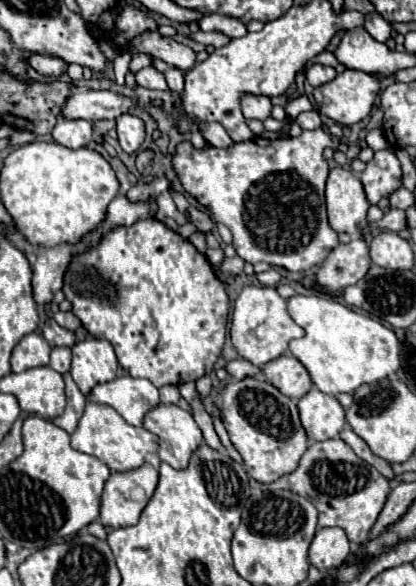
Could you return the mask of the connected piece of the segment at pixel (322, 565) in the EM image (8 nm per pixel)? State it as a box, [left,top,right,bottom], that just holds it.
[309,527,351,569]

